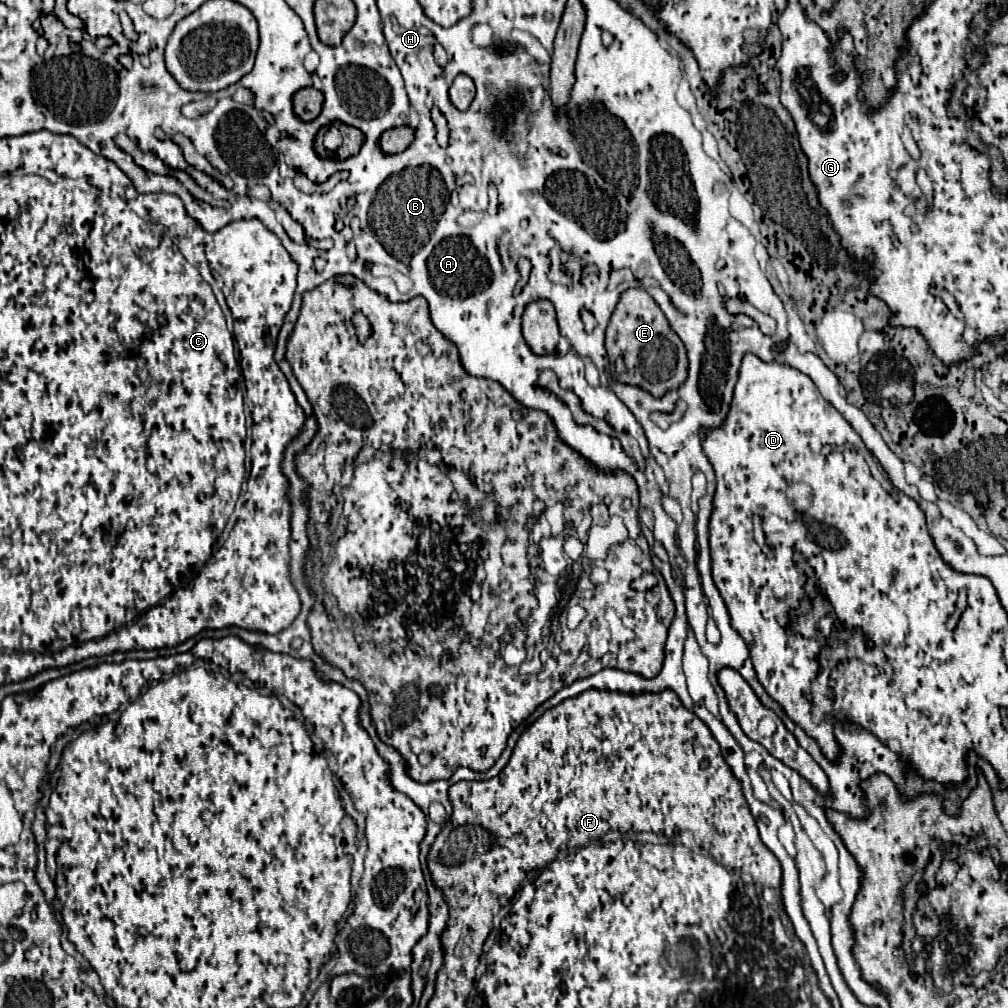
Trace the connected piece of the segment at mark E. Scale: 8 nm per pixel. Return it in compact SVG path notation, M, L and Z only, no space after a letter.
M631 288L619 296L605 332L605 348L609 362L615 366L615 380L639 386L653 396L663 396L667 390L681 386L687 378L685 346L645 290Z

